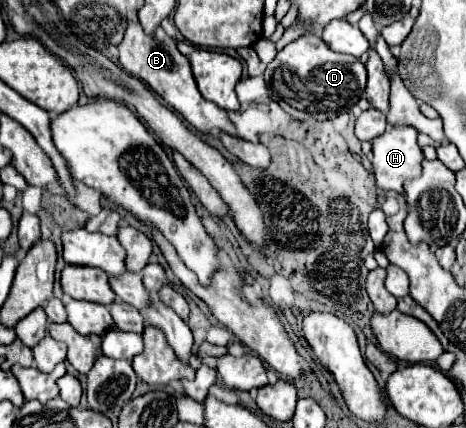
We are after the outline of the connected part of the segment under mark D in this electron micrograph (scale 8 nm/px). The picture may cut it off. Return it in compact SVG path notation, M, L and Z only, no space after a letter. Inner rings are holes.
M302 35L288 43L266 67L270 99L306 113L344 113L350 111L366 89L366 67L360 59L330 51L316 35Z

